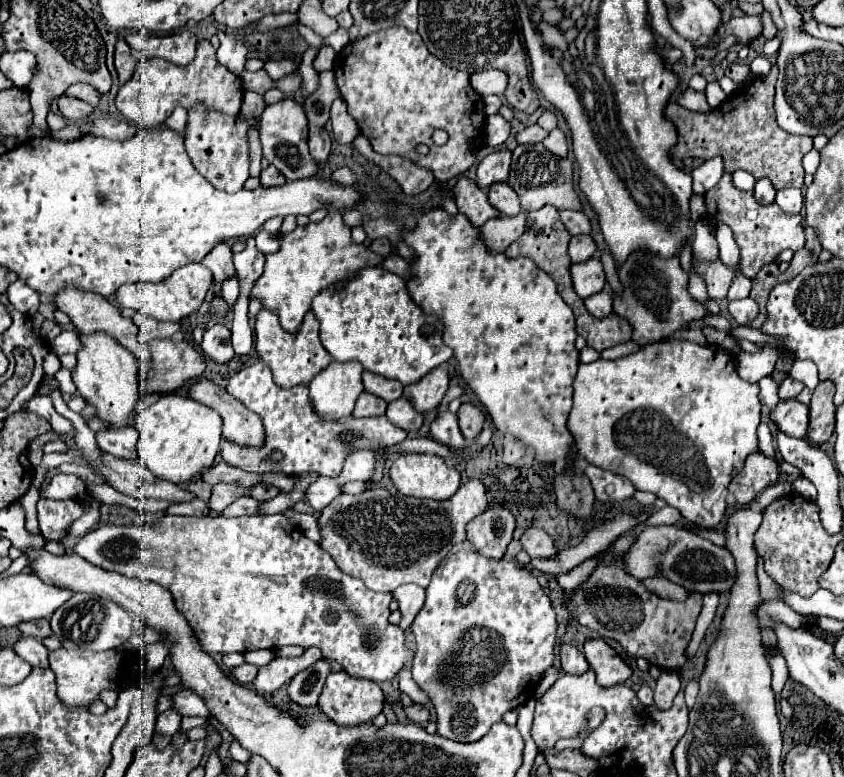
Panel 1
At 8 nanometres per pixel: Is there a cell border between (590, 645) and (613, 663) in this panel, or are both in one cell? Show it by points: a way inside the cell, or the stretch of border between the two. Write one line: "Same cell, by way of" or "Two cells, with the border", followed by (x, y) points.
Same cell, by way of (604, 651)

